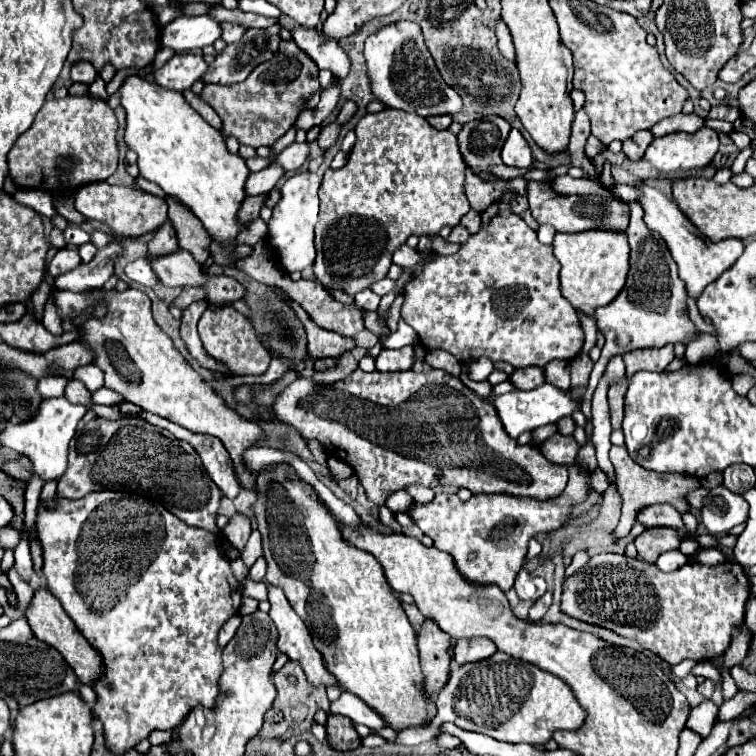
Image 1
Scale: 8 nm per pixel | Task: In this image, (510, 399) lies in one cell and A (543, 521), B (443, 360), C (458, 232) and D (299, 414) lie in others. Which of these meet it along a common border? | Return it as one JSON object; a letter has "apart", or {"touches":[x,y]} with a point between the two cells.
{"A":"apart","B":"apart","C":"apart","D":{"touches":[501,422]}}

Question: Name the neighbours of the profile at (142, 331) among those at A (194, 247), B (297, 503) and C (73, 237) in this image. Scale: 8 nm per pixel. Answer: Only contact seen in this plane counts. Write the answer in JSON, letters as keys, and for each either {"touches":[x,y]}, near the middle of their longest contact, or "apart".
{"A":"apart","B":{"touches":[256,481]},"C":"apart"}

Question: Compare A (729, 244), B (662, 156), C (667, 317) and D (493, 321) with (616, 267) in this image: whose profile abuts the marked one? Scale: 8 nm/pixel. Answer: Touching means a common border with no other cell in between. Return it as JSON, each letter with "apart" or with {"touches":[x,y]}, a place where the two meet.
{"A":"apart","B":"apart","C":{"touches":[626,277]},"D":{"touches":[559,280]}}

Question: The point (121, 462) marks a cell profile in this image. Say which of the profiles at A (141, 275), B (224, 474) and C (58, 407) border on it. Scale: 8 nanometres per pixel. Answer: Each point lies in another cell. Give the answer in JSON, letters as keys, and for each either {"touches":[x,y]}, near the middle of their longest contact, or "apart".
{"A":"apart","B":{"touches":[190,444]},"C":{"touches":[68,457]}}

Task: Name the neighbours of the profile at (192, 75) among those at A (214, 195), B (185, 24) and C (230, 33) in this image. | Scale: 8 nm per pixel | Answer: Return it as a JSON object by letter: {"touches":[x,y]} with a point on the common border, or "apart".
{"A":{"touches":[168,89]},"B":{"touches":[183,52]},"C":"apart"}

